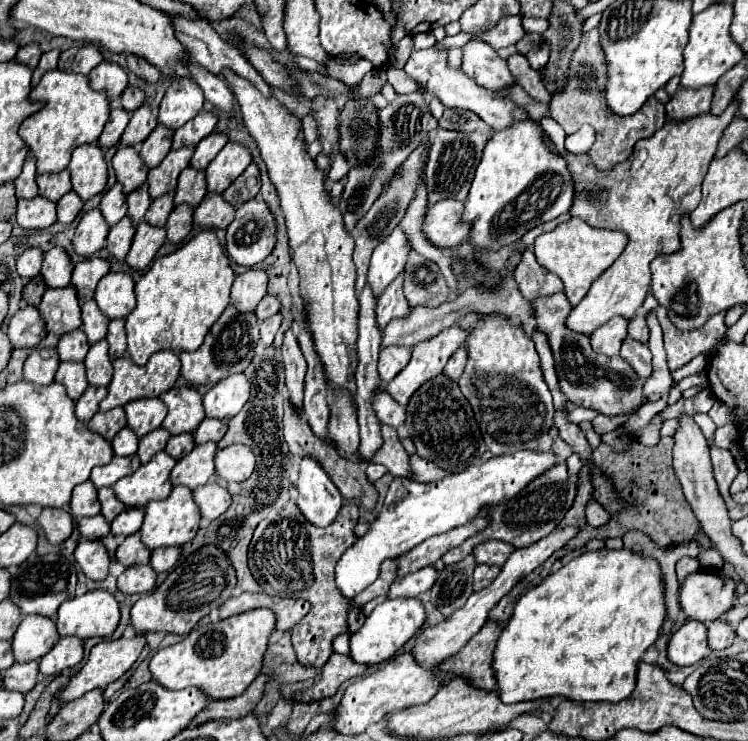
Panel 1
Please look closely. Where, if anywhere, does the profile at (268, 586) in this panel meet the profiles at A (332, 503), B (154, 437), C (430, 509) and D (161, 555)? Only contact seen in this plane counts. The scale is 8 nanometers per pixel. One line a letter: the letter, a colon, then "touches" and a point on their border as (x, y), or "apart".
A: touches (312, 523)
B: apart
C: touches (334, 572)
D: apart

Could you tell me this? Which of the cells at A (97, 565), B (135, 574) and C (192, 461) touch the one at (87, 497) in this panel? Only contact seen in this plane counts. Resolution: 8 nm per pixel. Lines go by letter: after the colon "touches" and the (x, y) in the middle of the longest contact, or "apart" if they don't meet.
A: apart
B: apart
C: apart

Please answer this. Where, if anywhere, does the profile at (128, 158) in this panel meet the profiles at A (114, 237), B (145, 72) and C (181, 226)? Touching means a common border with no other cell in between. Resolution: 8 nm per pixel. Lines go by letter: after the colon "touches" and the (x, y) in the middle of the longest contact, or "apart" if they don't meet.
A: apart
B: apart
C: apart

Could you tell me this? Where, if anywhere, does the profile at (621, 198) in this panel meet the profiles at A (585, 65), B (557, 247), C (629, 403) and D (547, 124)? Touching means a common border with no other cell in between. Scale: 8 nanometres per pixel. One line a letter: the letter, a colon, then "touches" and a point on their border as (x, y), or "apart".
A: touches (628, 157)
B: touches (614, 261)
C: touches (573, 330)
D: touches (554, 143)

